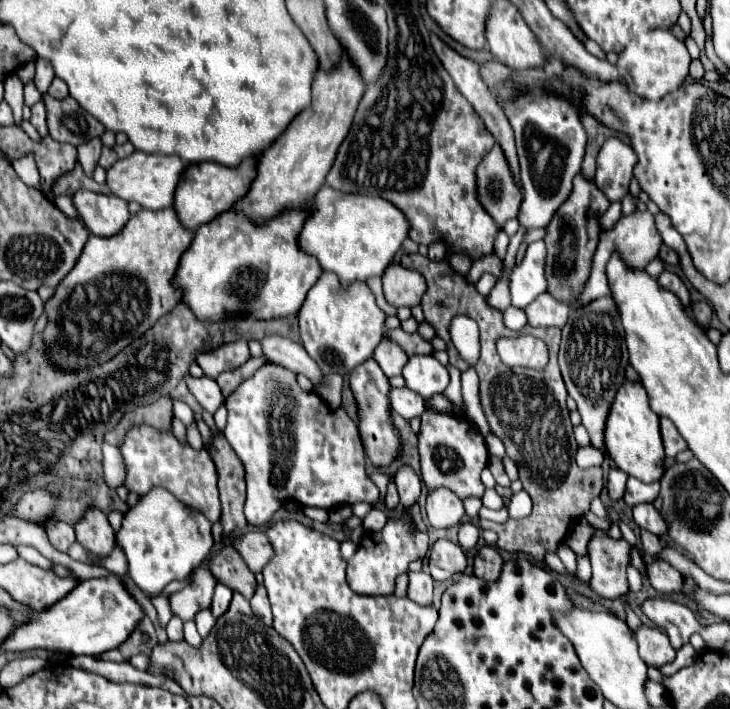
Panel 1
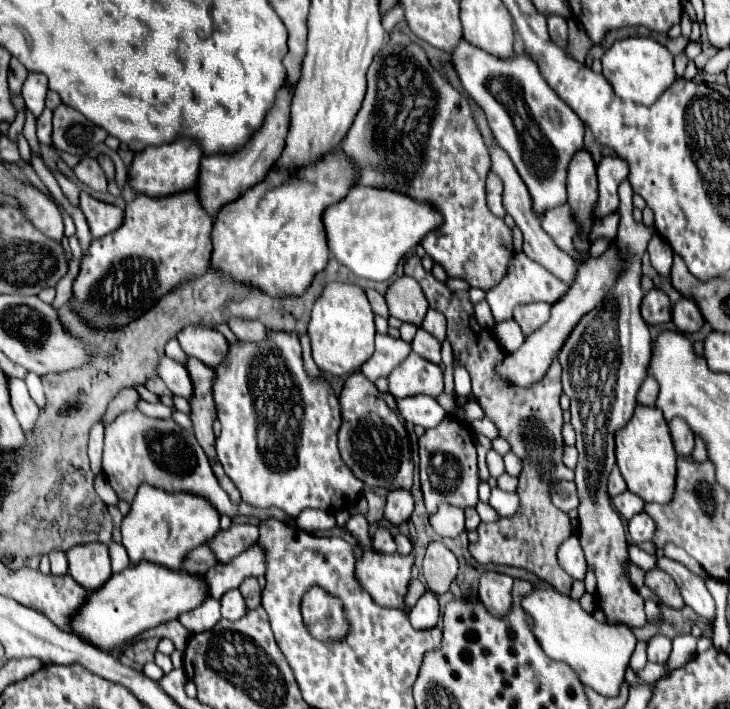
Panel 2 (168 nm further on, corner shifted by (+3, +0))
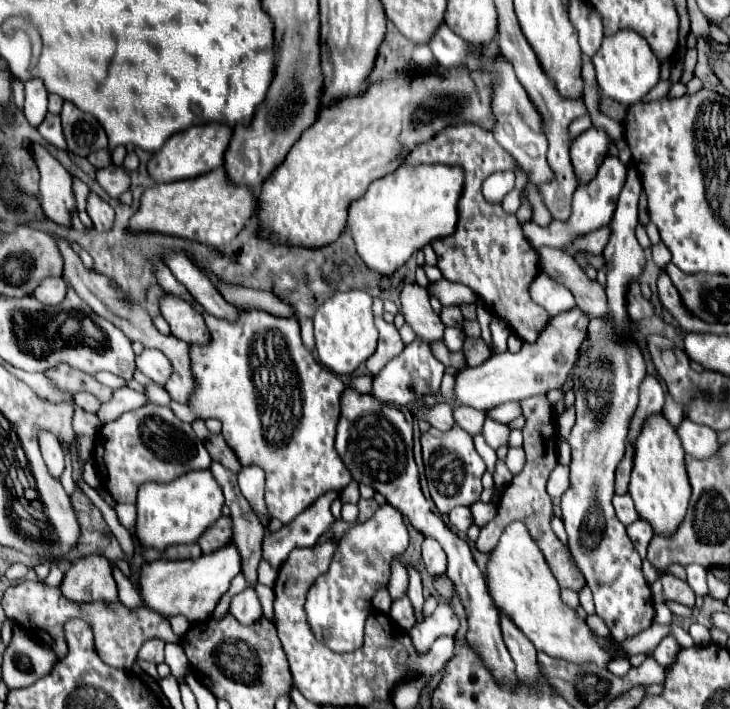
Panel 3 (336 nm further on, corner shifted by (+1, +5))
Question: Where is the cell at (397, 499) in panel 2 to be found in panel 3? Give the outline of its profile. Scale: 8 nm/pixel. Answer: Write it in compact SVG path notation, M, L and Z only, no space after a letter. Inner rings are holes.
M388 503L378 507L378 511L362 525L352 525L338 541L336 553L332 557L328 573L320 575L308 591L306 613L314 635L338 653L356 651L362 645L364 623L370 615L372 597L378 589L388 587L390 565L408 547L408 529L400 511Z

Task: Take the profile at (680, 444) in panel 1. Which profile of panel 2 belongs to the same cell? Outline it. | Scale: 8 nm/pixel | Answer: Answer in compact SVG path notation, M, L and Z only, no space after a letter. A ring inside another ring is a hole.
M672 418L668 422L668 428L672 434L672 442L674 442L676 452L682 456L690 456L690 452L694 448L694 434L688 428L688 424L684 424L684 420L680 420L680 418Z

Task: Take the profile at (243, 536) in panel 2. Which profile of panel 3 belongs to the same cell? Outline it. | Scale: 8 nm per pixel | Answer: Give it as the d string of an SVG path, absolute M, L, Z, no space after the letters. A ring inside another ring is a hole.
M220 517L214 521L198 539L198 545L202 553L212 553L226 545L232 539L232 519L230 517Z

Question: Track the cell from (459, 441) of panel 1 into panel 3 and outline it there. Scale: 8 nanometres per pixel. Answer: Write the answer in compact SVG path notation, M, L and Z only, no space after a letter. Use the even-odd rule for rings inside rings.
M452 427L450 431L442 433L438 429L430 429L422 433L422 455L424 455L424 467L426 467L426 479L430 487L432 501L436 503L438 511L450 513L458 505L472 505L480 499L482 483L480 477L486 471L486 463L476 453L472 437L462 427Z

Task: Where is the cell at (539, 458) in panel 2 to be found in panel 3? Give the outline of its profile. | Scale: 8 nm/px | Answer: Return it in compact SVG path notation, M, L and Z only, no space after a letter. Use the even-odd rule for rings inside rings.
M544 395L538 397L530 397L520 401L524 417L526 417L526 425L522 429L524 433L524 451L526 451L526 465L524 469L510 481L510 485L500 493L500 501L498 501L498 513L496 517L480 529L480 537L476 541L478 551L482 553L490 553L502 531L512 523L512 521L522 521L528 527L530 537L536 541L538 549L542 551L552 575L556 577L558 585L562 589L572 589L576 593L582 591L582 587L586 585L586 581L582 579L582 573L578 571L578 567L574 567L574 559L570 559L570 551L564 543L560 543L560 539L554 535L552 527L550 527L550 517L552 517L552 499L546 493L546 481L550 471L554 469L554 465L558 463L556 459L556 421L554 421L554 407L548 403L548 399Z

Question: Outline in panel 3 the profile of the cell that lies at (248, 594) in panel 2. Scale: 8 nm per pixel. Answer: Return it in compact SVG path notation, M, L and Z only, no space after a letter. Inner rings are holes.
M212 461L210 465L212 475L224 489L226 505L232 511L232 529L234 529L234 543L242 555L242 573L256 585L256 569L262 559L262 539L264 539L264 525L258 515L254 515L252 507L248 505L246 497L240 493L238 477L230 469L222 467L220 463Z

